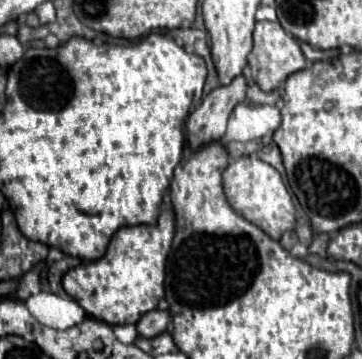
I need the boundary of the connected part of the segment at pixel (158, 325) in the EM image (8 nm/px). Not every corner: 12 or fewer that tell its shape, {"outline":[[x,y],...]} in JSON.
{"outline":[[152,309],[138,321],[148,339],[170,325],[170,313]]}

